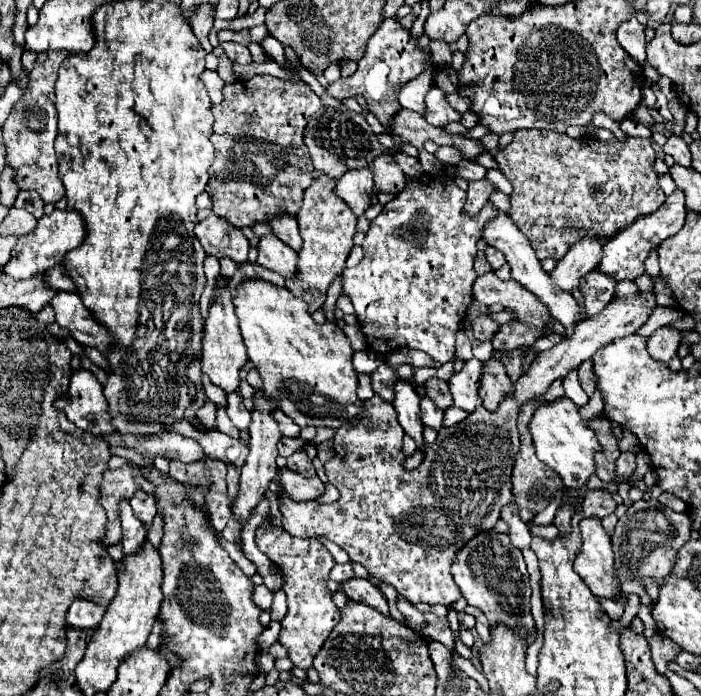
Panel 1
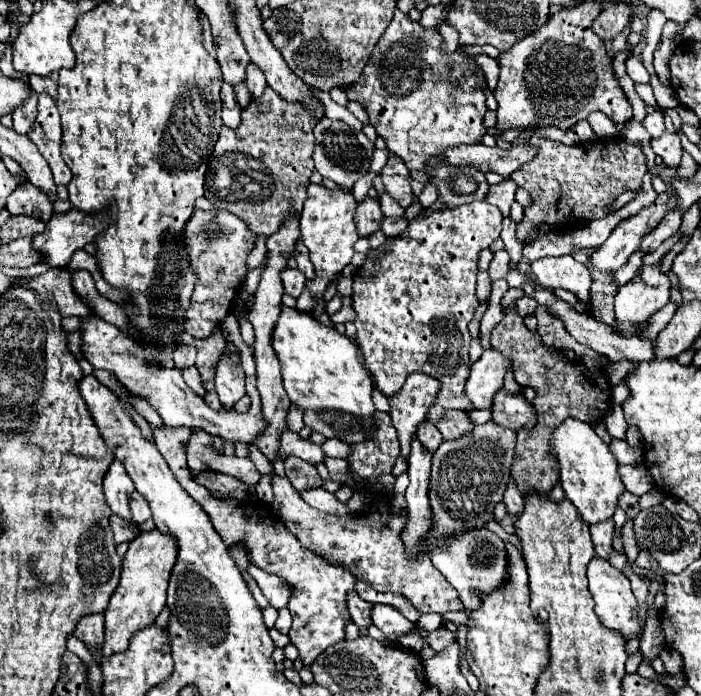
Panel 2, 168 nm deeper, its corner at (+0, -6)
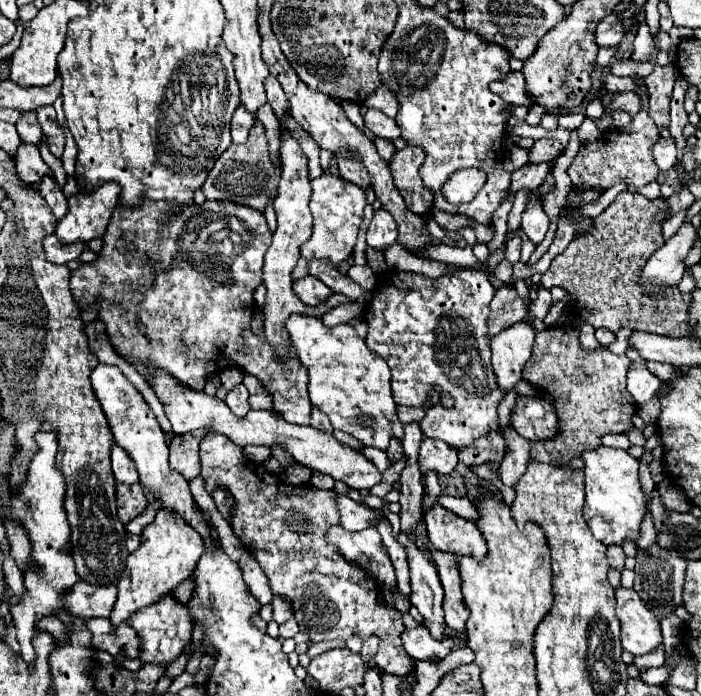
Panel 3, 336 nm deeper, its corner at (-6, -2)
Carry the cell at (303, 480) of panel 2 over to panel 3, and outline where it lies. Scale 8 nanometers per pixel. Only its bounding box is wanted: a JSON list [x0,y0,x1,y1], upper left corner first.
[309,471,335,489]

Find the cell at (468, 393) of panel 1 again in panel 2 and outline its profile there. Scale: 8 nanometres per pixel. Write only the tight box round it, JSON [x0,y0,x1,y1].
[465,349,511,409]

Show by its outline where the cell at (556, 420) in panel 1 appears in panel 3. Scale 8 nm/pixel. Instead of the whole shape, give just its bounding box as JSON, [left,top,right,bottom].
[581,445,645,545]

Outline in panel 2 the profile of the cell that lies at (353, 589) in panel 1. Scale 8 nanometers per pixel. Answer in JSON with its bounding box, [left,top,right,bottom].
[371,603,415,641]

